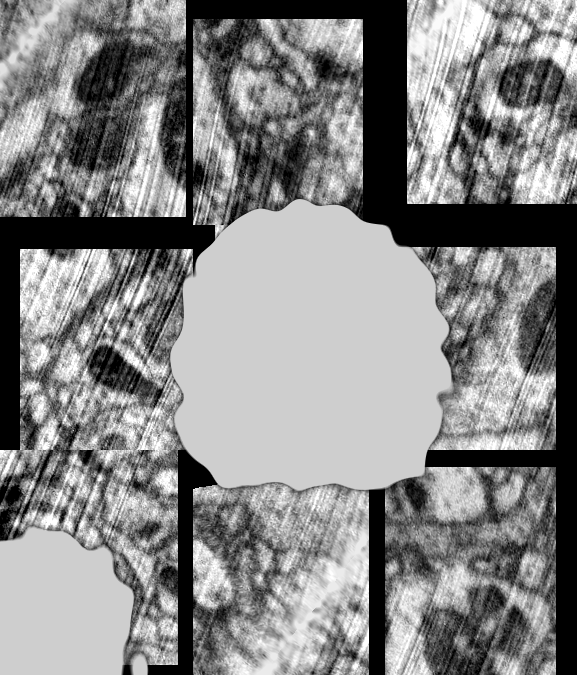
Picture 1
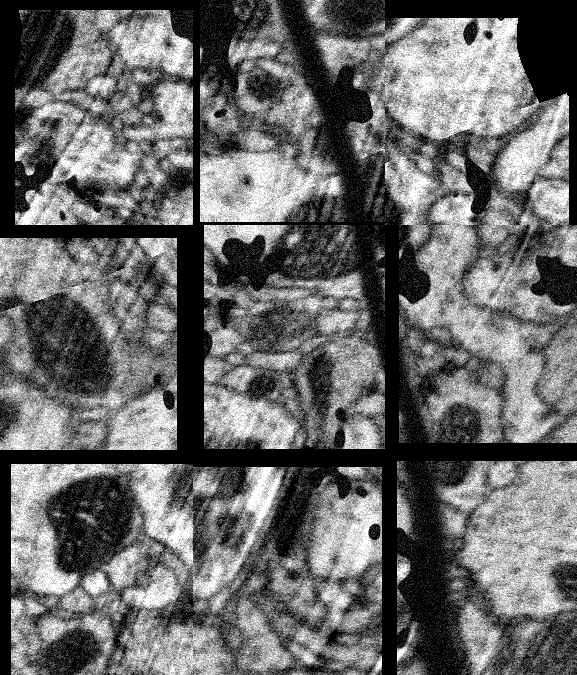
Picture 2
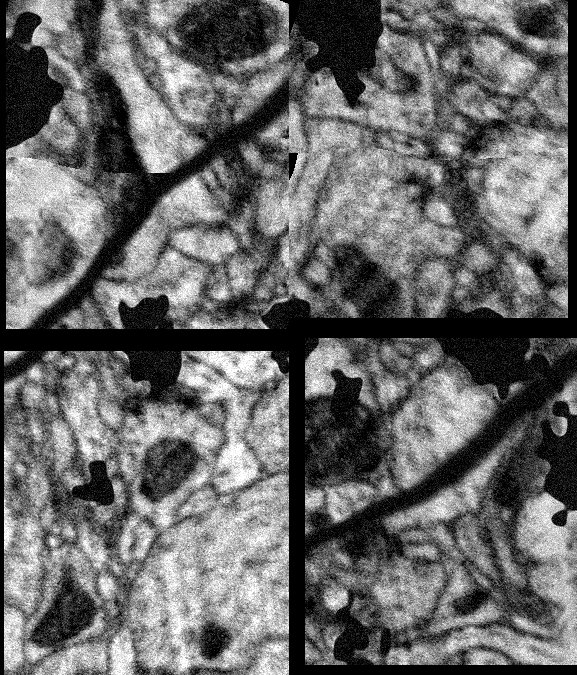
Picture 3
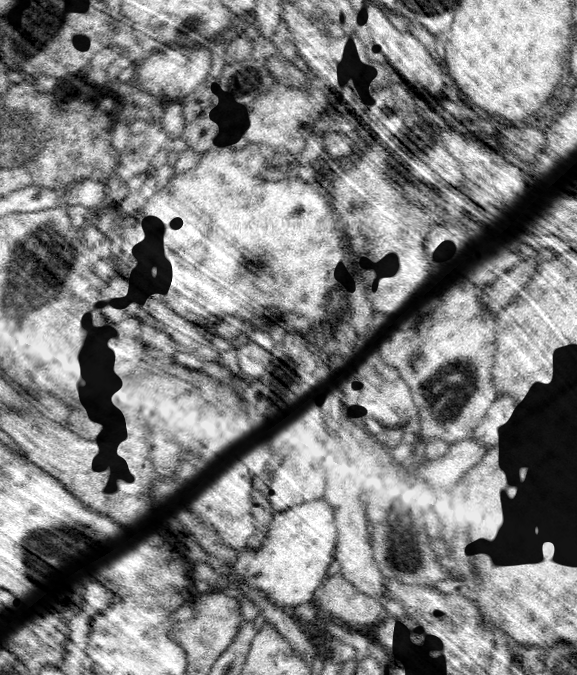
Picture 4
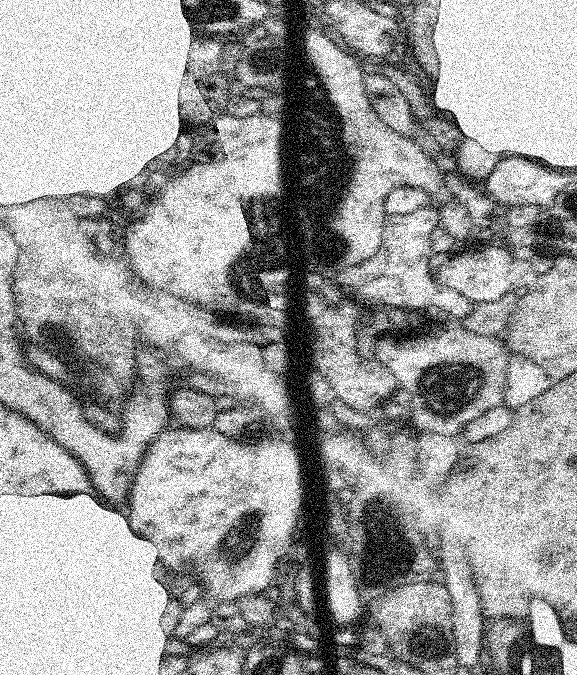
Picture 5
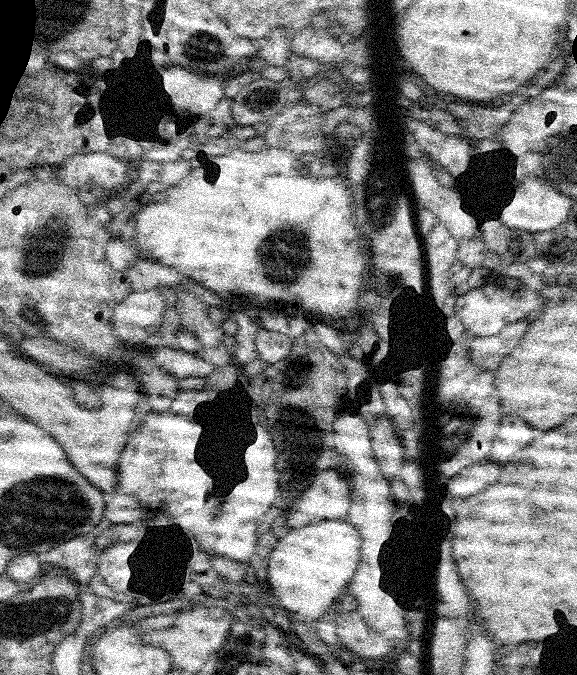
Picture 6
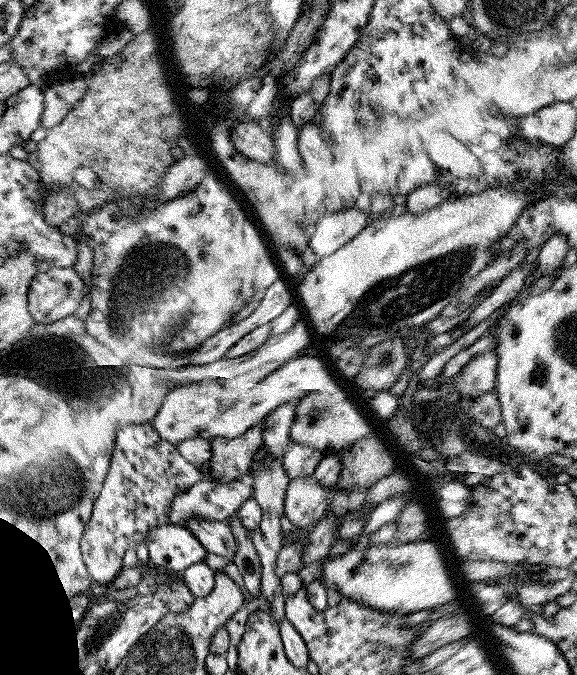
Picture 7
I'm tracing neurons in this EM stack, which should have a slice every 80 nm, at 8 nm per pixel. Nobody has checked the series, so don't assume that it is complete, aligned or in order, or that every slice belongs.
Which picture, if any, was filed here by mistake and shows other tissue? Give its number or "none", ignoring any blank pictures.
7

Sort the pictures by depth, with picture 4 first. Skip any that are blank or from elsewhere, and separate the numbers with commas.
4, 6, 5, 3, 2, 1

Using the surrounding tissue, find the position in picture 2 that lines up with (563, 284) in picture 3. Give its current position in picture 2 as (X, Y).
(285, 288)

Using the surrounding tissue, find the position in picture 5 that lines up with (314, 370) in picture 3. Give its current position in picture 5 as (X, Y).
(28, 465)

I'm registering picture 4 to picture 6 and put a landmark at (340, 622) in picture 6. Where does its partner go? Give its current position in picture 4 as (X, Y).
(326, 592)

